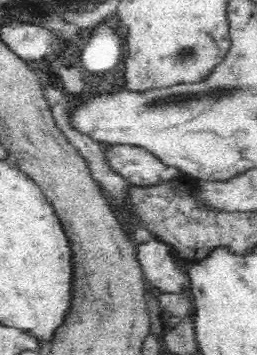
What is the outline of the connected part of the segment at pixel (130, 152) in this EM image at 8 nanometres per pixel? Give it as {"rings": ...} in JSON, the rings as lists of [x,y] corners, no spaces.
{"rings":[[[103,146],[103,154],[109,160],[109,167],[135,186],[147,187],[165,183],[183,174],[179,168],[168,166],[141,147]]]}

